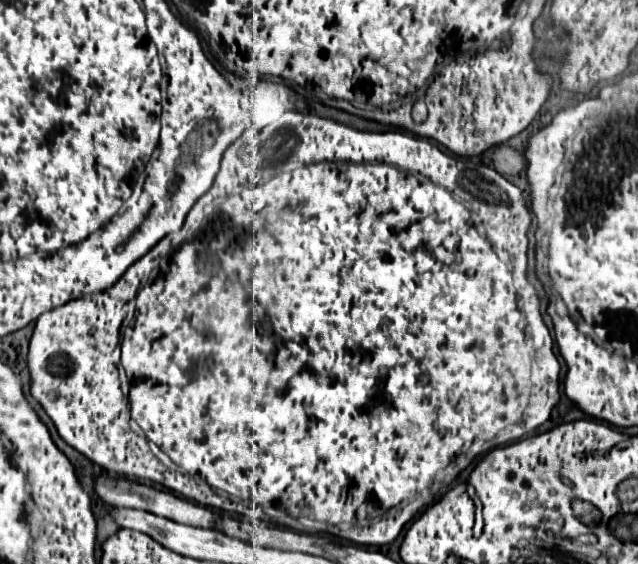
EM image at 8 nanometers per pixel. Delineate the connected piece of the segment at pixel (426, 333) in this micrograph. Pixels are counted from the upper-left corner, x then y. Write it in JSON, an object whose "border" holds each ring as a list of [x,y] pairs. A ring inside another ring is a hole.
{"border":[[[294,115],[278,129],[246,129],[244,135],[226,149],[214,185],[198,203],[204,203],[204,219],[198,231],[192,239],[174,247],[170,255],[162,257],[156,279],[142,287],[138,297],[134,298],[138,281],[130,285],[122,275],[104,293],[70,301],[46,311],[36,321],[28,351],[30,395],[42,405],[66,443],[106,471],[136,477],[134,481],[142,483],[158,483],[188,501],[220,511],[242,513],[252,521],[278,523],[300,533],[330,533],[358,545],[386,545],[398,537],[420,507],[430,503],[416,495],[434,483],[438,471],[454,467],[454,475],[458,475],[476,455],[520,439],[550,417],[552,407],[558,403],[560,363],[552,353],[554,343],[542,321],[534,286],[528,280],[527,233],[532,215],[522,191],[498,171],[442,153],[428,139],[414,137],[400,129],[374,133],[354,129],[334,119]],[[118,341],[122,341],[122,367],[130,379],[130,407],[120,391],[118,371],[112,361],[112,351]],[[130,413],[132,419],[138,421],[136,433],[128,425]]]}

